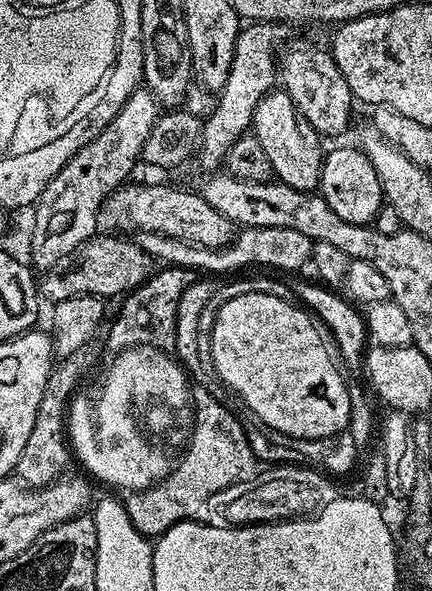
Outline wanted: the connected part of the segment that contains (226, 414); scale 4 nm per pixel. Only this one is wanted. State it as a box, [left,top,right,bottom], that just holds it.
[122,388,266,537]

